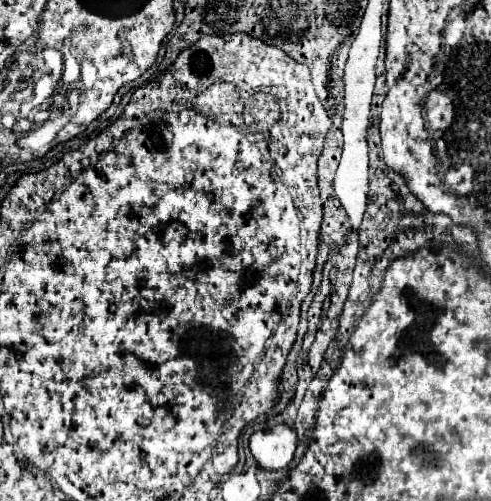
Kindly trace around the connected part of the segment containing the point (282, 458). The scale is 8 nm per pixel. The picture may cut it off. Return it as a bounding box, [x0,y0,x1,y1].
[249,424,297,472]

